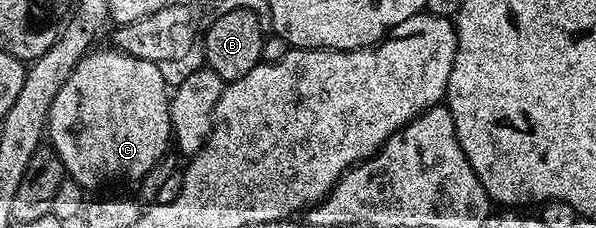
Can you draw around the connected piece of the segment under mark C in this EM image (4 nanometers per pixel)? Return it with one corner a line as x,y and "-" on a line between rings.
90,51
75,66
75,70
63,82
55,102
51,102
47,140
52,151
61,159
68,179
75,181
86,190
105,184
109,176
117,180
140,181
160,160
166,159
168,148
171,148
173,123
169,117
170,89
163,80
158,65
143,58
127,56
123,52

